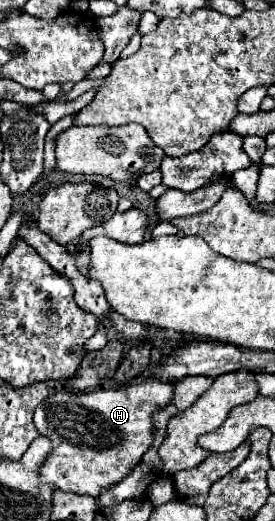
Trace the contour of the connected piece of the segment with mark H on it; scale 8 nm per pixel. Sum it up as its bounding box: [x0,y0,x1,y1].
[34,378,174,498]

